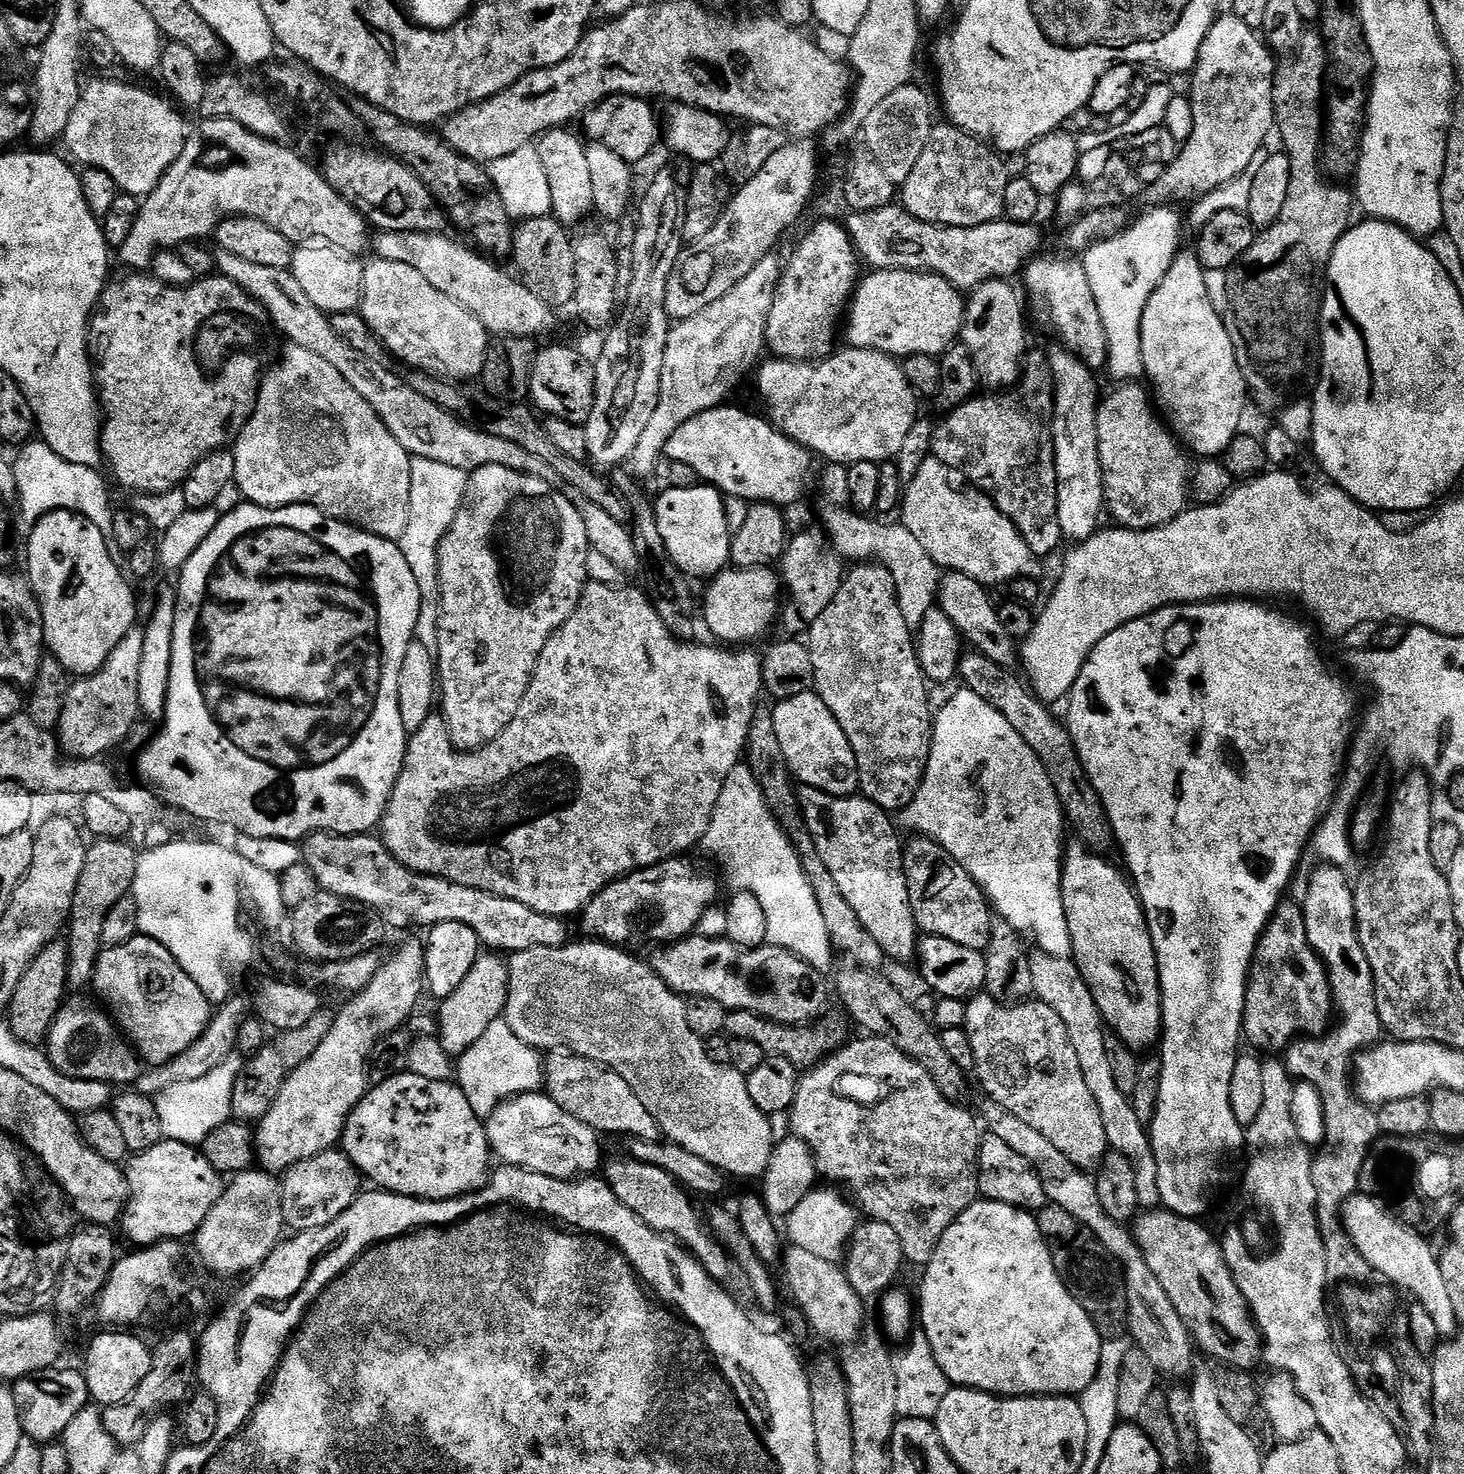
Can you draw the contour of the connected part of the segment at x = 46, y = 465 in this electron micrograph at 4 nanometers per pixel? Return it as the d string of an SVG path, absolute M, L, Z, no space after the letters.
M29 442L19 452L20 457L15 457L14 460L16 496L20 500L18 516L25 520L25 525L37 524L51 512L77 512L79 516L85 516L90 523L98 526L98 530L102 530L102 538L112 541L117 509L112 505L112 496L108 493L109 481L104 481L97 469L74 466L74 462L58 458L58 454L54 454L54 450L50 450L50 446L43 442Z

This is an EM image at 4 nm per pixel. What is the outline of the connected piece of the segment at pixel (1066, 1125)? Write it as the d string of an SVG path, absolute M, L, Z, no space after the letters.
M977 994L966 1003L966 1022L963 1027L970 1038L970 1046L974 1046L974 1062L976 1063L974 1076L975 1079L980 1079L980 1084L984 1087L983 1095L989 1100L998 1102L998 1106L1006 1106L1006 1110L1010 1110L1010 1114L1022 1118L1022 1122L1027 1122L1033 1130L1039 1130L1053 1146L1058 1146L1058 1150L1062 1150L1062 1154L1066 1154L1066 1158L1070 1158L1070 1162L1074 1162L1074 1166L1085 1170L1099 1169L1104 1157L1110 1151L1106 1129L1102 1127L1102 1114L1098 1114L1098 1102L1094 1102L1094 1094L1090 1094L1090 1089L1086 1087L1086 1078L1082 1078L1082 1069L1078 1066L1078 1057L1074 1054L1074 1046L1070 1042L1070 1034L1066 1034L1066 1026L1062 1022L1062 1018L1058 1018L1058 1014L1054 1014L1054 1010L1050 1010L1050 1006L1046 1006L1035 998L1019 1004L1003 1004L995 1000L993 996Z

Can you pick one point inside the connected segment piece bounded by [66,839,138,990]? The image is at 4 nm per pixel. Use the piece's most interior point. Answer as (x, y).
(111, 865)

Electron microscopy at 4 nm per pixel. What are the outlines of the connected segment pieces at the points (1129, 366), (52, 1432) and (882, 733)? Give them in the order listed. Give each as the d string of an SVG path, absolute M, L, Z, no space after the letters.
M1152 206L1149 209L1145 216L1137 218L1133 228L1132 225L1125 227L1123 232L1108 240L1099 240L1082 256L1086 278L1090 278L1090 290L1094 290L1108 339L1106 372L1116 382L1132 382L1144 376L1140 337L1144 307L1182 248L1180 216L1175 207Z
M53 1366L44 1372L24 1376L11 1385L12 1397L16 1403L20 1431L27 1439L35 1440L43 1446L59 1441L66 1426L83 1408L89 1407L90 1397L83 1371L65 1366Z
M860 562L845 575L838 594L816 620L806 635L810 659L814 661L816 695L830 706L830 714L838 718L842 734L850 738L850 750L858 762L859 795L874 802L882 811L898 814L918 794L926 774L932 749L934 704L928 701L930 681L924 677L916 653L914 629L906 622L898 606L894 578L890 570L879 562Z

